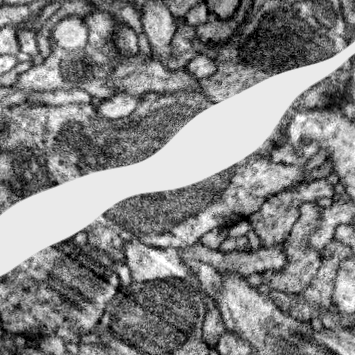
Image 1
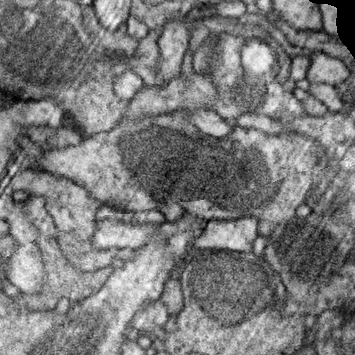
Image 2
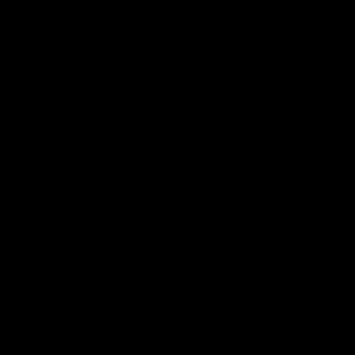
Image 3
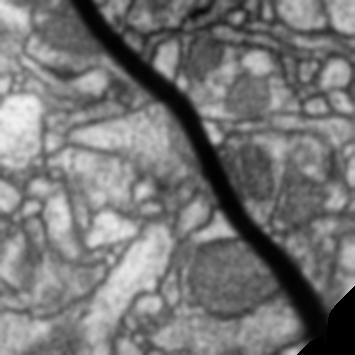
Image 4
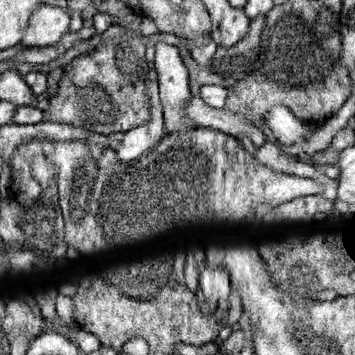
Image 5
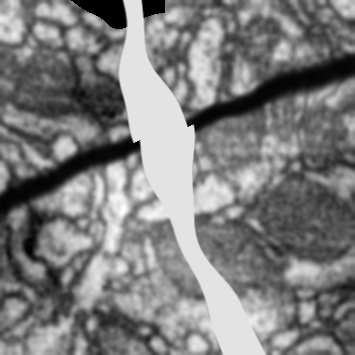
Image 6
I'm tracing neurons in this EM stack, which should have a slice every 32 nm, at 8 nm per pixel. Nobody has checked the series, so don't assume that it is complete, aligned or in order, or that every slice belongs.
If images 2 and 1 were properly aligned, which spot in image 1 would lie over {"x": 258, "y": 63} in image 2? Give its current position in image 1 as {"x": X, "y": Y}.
{"x": 69, "y": 39}

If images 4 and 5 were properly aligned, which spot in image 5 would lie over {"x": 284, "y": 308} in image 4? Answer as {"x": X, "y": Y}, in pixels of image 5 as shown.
{"x": 94, "y": 292}

